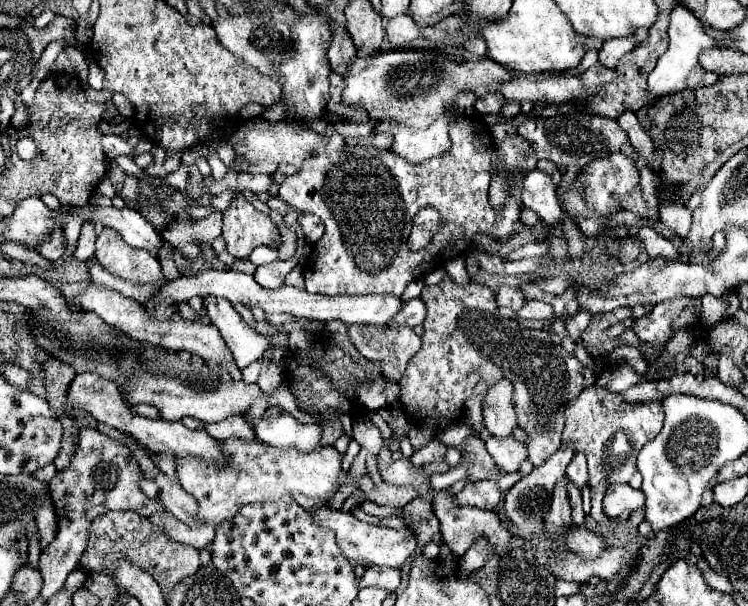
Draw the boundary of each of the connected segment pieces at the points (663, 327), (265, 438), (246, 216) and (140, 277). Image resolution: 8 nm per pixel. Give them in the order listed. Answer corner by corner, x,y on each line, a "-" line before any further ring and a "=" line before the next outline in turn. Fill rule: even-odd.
675,298
675,300
665,300
661,304
655,304
655,308
645,318
633,322
631,330
637,334
641,342
661,346
671,338
673,334
671,324
675,322
675,318
679,318
681,312
691,302
693,298
=
283,412
275,418
263,416
257,424
249,424
255,428
257,438
269,446
277,448
295,448
299,452
311,452
321,448
321,426
319,424
303,424
295,420
289,412
=
241,194
223,212
221,238
227,244
227,252
235,258
247,258
257,246
279,246
279,232
271,218
257,212
=
103,228
97,236
95,258
107,272
133,284
157,284
163,280
159,260
145,250
131,248
113,228

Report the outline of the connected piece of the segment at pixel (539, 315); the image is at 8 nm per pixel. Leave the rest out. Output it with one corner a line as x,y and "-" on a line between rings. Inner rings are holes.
537,300
525,302
525,306
519,310
519,318
529,318
529,320
545,320
551,316
553,316
553,308
545,302
537,302

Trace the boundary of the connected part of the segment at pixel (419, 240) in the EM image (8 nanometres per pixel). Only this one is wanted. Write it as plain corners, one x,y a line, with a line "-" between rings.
427,206
421,208
413,218
413,230
409,236
409,248
411,250
423,250
431,238
441,230
441,214
437,208

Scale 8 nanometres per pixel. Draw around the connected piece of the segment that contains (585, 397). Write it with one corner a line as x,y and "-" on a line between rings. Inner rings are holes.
605,386
585,388
583,394
573,398
565,408
565,428
563,444
571,444
577,452
587,456
589,464
589,486
607,488
609,484
625,484
637,470
635,460
639,450
659,434
663,428
663,406
659,400
643,404
619,404
619,394
607,390
-
603,438
611,438
611,468
603,460

